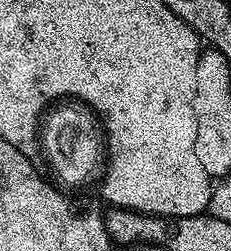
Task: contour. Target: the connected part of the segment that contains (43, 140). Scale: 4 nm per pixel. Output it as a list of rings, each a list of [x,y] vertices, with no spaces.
[[[62,91],[62,95],[50,95],[42,107],[38,107],[38,115],[34,115],[34,139],[30,139],[30,147],[18,150],[28,157],[31,163],[49,177],[63,192],[83,191],[86,195],[95,195],[99,200],[106,200],[106,183],[110,183],[110,167],[114,167],[114,139],[110,139],[110,127],[106,127],[106,115],[90,103],[90,99],[82,99],[82,95],[74,95],[74,91]]]

